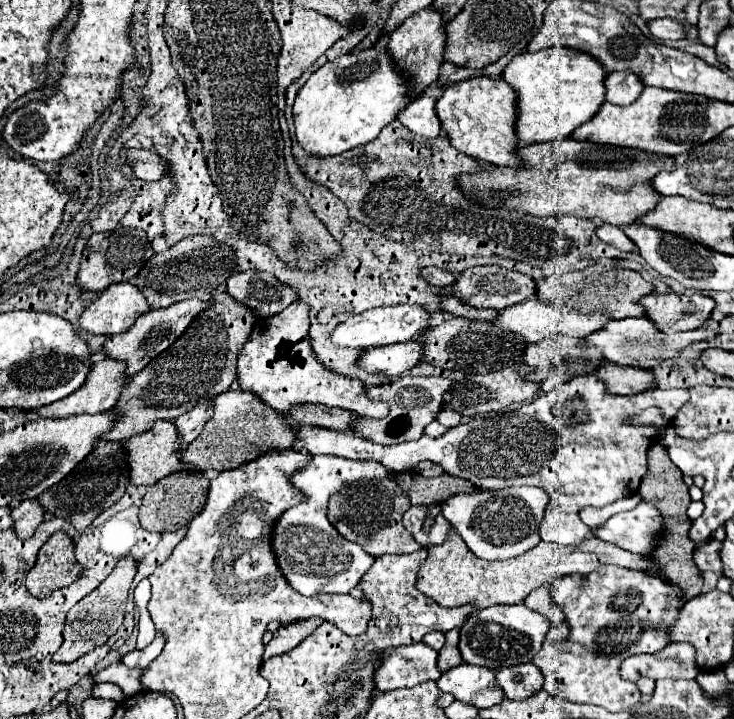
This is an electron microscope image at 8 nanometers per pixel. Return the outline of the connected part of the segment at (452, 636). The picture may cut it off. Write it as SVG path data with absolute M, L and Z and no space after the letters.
M455 627L453 631L447 631L447 641L443 645L443 649L439 651L439 669L445 673L451 667L457 667L463 663L461 655L459 655L459 631L461 627Z

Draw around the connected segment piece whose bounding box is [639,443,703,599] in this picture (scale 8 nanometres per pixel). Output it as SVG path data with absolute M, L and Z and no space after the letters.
M655 443L655 447L651 447L651 451L647 453L649 459L649 469L647 475L643 477L643 483L639 487L639 495L643 497L643 503L655 503L655 507L659 507L663 519L665 519L665 541L659 547L659 551L655 551L651 555L651 559L655 559L657 563L663 563L663 571L659 573L661 577L665 577L671 583L679 583L679 587L683 587L683 591L687 591L687 599L693 599L701 593L703 587L703 577L701 571L697 569L697 565L693 563L693 551L695 545L691 543L691 539L687 539L687 531L689 531L689 517L687 517L687 505L691 503L689 497L689 489L683 483L683 475L679 471L679 467L675 467L675 463L671 463L667 449L659 443Z

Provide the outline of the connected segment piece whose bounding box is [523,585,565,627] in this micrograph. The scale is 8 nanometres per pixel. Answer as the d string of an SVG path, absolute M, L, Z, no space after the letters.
M543 585L543 587L535 589L523 603L525 603L529 609L533 609L533 611L545 615L545 617L551 621L553 627L565 621L563 611L560 607L557 607L557 605L553 603L553 599L551 599L551 585Z

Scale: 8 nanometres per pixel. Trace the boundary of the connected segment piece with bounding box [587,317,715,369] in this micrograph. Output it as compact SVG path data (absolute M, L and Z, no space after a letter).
M637 317L637 319L621 319L621 321L611 321L603 331L595 331L587 337L587 343L599 347L605 355L607 361L613 361L617 365L629 365L629 367L641 367L641 369L651 369L659 365L665 359L673 359L683 347L697 343L697 341L707 341L715 335L711 329L693 329L693 331L677 331L677 333L663 333L651 319L647 317Z

